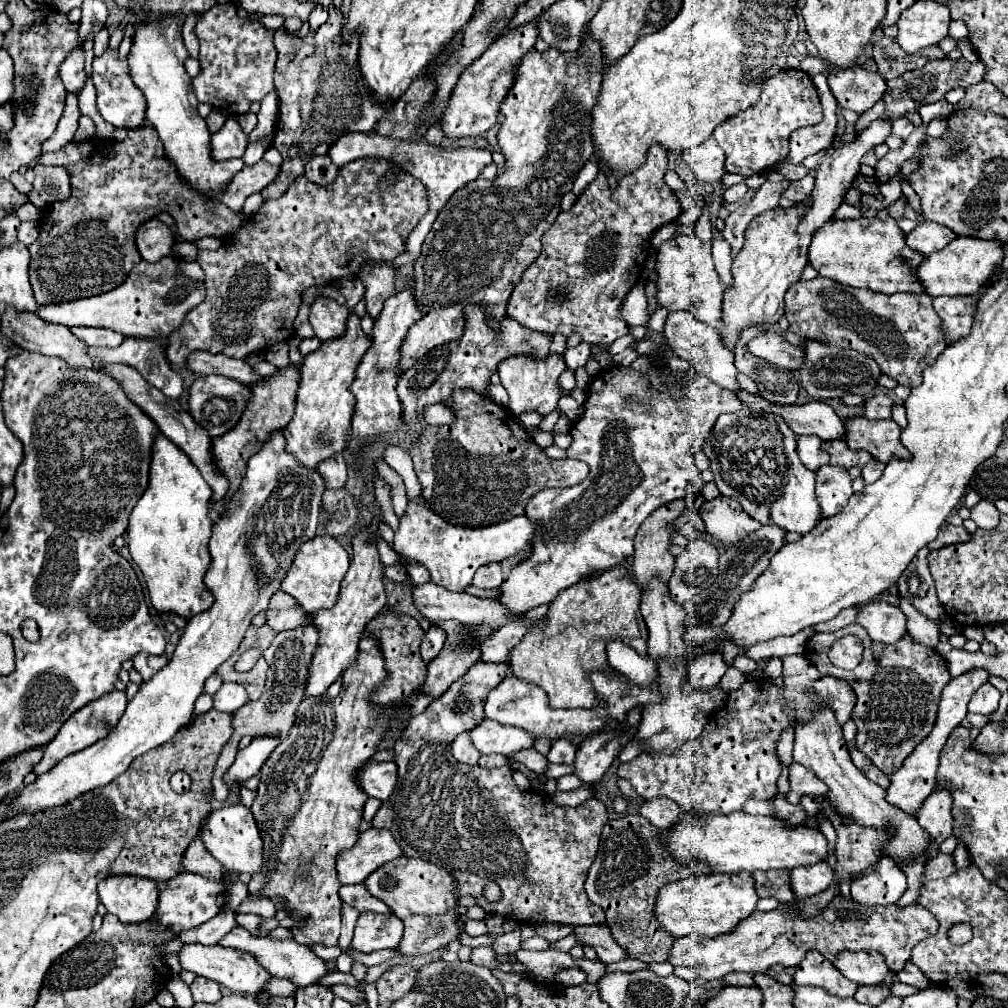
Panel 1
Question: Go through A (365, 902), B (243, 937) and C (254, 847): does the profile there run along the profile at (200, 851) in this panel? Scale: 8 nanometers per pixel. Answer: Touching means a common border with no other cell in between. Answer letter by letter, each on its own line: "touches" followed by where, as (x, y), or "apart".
A: apart
B: apart
C: touches (211, 854)

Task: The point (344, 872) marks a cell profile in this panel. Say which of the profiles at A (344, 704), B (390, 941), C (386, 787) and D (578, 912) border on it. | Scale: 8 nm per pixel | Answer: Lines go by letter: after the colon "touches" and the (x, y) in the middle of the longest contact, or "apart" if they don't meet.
A: touches (337, 858)
B: apart
C: apart
D: touches (393, 836)

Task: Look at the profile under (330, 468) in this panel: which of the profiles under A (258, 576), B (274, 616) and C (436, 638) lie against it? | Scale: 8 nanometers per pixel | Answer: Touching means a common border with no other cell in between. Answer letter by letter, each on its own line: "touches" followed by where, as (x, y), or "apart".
A: touches (322, 478)
B: apart
C: apart

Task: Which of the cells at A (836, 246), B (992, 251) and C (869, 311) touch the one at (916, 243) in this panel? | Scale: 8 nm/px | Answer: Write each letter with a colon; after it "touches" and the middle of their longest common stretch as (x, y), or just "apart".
A: touches (911, 247)
B: touches (942, 247)
C: apart

